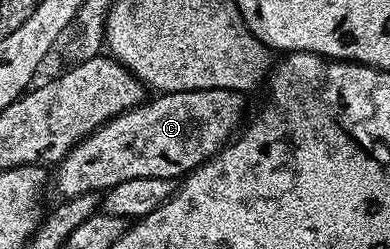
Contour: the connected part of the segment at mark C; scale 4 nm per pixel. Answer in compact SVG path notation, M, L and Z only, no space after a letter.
M225 88L172 90L151 97L140 102L138 106L129 108L123 114L110 118L102 126L98 126L92 134L82 138L61 159L57 166L59 175L55 178L55 186L63 193L64 199L70 200L79 194L105 192L109 187L119 184L121 180L133 178L182 179L190 174L196 166L207 161L232 141L233 135L245 122L243 113L247 110L247 102L243 98L246 97L237 90L226 90Z

